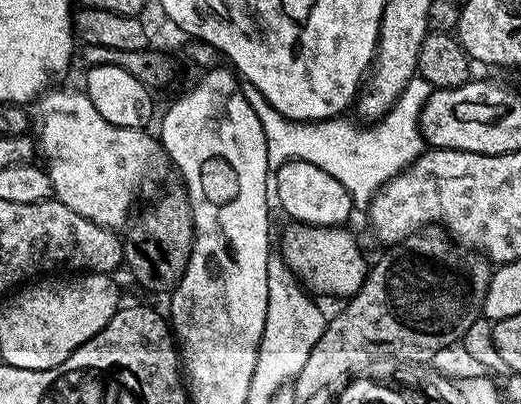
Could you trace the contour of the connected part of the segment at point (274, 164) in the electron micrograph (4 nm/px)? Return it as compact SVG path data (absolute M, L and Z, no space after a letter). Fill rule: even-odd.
M417 77L409 81L383 119L367 125L351 123L348 117L299 123L282 117L282 113L278 113L278 109L274 109L270 101L266 101L266 97L254 89L254 85L244 83L243 89L246 101L250 101L250 109L254 109L254 113L258 113L258 121L262 121L262 133L266 133L269 168L278 168L288 161L308 161L318 165L349 191L357 208L367 208L382 187L395 175L405 171L426 150L420 132L420 114L434 89L425 79Z

